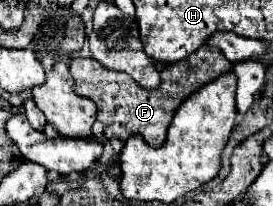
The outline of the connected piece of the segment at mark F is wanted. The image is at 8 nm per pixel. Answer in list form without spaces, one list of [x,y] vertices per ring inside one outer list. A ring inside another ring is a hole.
[[[200,47],[190,57],[170,63],[162,69],[162,83],[158,89],[144,89],[140,87],[130,75],[110,71],[102,67],[94,57],[76,57],[70,61],[70,73],[74,77],[74,91],[82,97],[90,97],[98,105],[98,121],[104,125],[104,137],[112,139],[118,137],[126,141],[130,135],[140,133],[152,147],[160,147],[166,141],[168,125],[180,103],[194,93],[198,87],[214,81],[216,77],[228,73],[232,63],[218,51]]]

